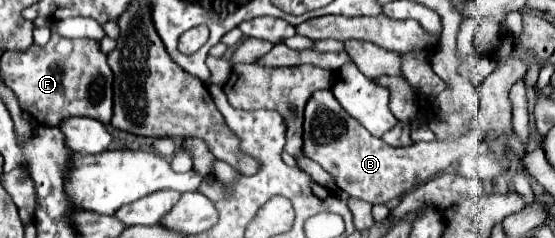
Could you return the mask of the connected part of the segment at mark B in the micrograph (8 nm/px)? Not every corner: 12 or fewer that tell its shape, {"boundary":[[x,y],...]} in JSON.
{"boundary":[[315,90],[305,156],[387,204],[467,154],[469,138],[387,146]]}

